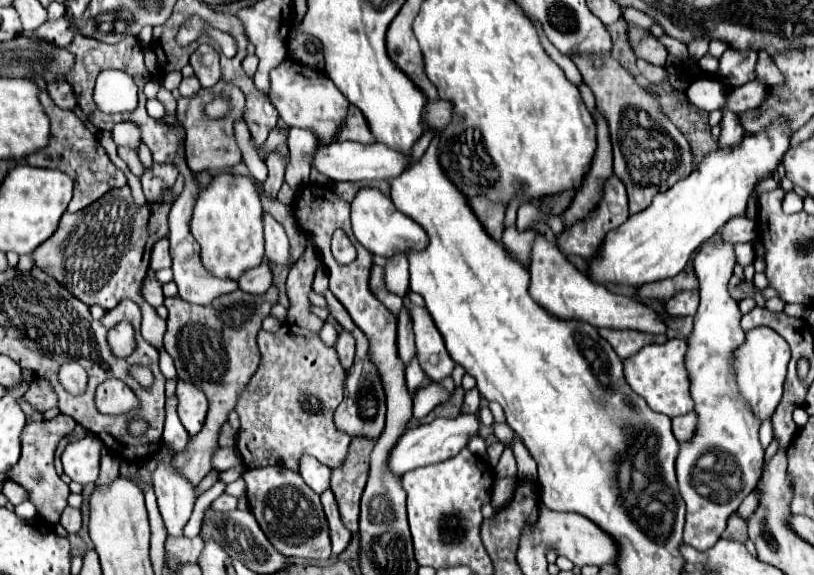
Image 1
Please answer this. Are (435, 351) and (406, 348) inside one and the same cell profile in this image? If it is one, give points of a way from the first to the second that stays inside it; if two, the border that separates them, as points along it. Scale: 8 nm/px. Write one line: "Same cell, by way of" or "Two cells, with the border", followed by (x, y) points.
Two cells, with the border (408, 304), (409, 316), (413, 323), (413, 334), (415, 346), (417, 349), (417, 356)

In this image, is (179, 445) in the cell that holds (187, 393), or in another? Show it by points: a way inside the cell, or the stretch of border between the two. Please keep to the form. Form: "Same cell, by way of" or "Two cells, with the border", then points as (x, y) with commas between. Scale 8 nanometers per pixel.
Two cells, with the border (176, 394), (179, 399), (177, 412), (180, 421), (191, 436)

